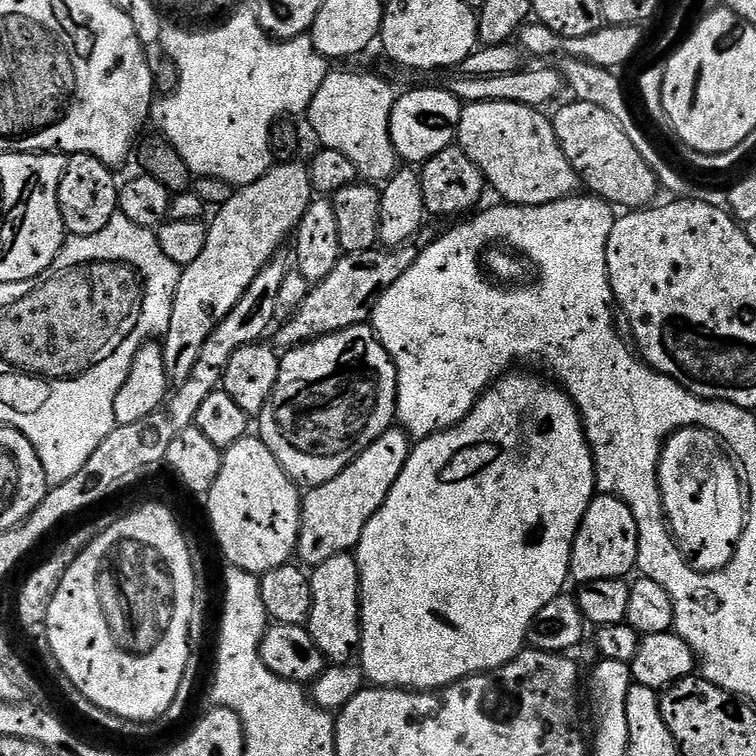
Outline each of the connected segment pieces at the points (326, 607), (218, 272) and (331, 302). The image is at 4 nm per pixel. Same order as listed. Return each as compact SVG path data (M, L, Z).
M352 552L334 554L326 562L311 569L312 609L306 625L309 634L318 642L325 661L350 664L360 650L360 575L358 562Z
M276 162L264 176L256 176L253 184L245 188L237 187L232 197L224 205L217 207L216 217L208 224L206 246L202 246L202 254L194 258L194 262L183 265L178 290L174 294L174 310L170 310L170 326L162 337L166 374L173 385L179 386L190 378L194 366L198 366L198 354L202 354L202 346L216 327L234 310L238 298L246 294L246 286L258 278L258 274L281 251L284 239L291 237L296 227L302 222L302 214L310 207L314 199L307 163Z
M409 242L391 250L375 247L368 252L341 255L338 266L334 266L331 274L313 287L300 309L275 329L275 347L280 350L296 348L299 344L309 344L320 336L329 336L338 330L365 323L382 294L386 294L386 290L390 290L390 286L394 286L394 282L398 282L398 278L402 278L402 274L406 274L410 266L414 266L421 253L421 249L414 245L415 243Z

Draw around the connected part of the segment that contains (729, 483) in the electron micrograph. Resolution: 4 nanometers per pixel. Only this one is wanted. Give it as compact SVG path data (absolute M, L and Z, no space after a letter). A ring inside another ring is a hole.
M680 428L665 439L660 452L659 488L665 515L676 543L687 562L697 572L717 572L728 564L744 531L746 503L739 469L725 452L719 439L703 428Z

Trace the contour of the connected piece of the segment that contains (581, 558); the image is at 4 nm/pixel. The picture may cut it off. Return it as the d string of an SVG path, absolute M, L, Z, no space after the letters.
M597 495L590 502L572 543L571 579L580 584L589 584L595 580L619 580L636 568L637 558L638 522L634 522L630 506L626 506L626 502L617 496Z

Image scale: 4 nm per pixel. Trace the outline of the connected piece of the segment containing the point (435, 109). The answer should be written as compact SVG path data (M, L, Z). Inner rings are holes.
M444 86L416 88L405 96L397 95L389 118L389 138L399 159L420 166L434 158L434 154L442 154L442 150L453 147L461 107L462 101Z

